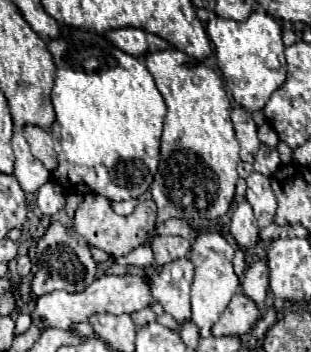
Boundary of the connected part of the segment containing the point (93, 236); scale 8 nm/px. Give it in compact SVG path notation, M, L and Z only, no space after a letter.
M87 194L85 200L81 202L81 206L75 212L73 226L75 226L75 232L79 236L83 236L83 240L89 246L95 246L95 248L107 252L109 256L121 258L121 256L125 256L127 252L131 252L133 248L137 248L145 242L147 232L155 226L155 220L157 220L157 208L155 208L153 200L145 200L129 216L119 216L119 214L113 212L109 200L105 200L99 194Z

